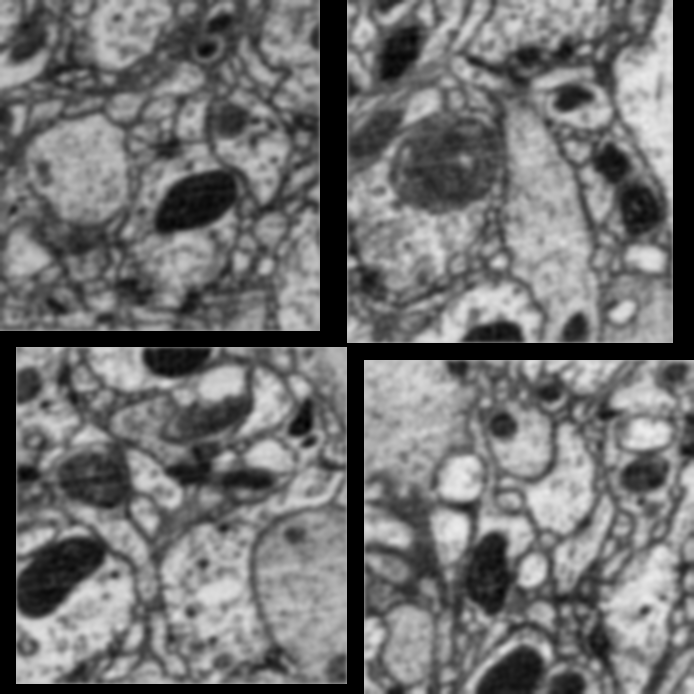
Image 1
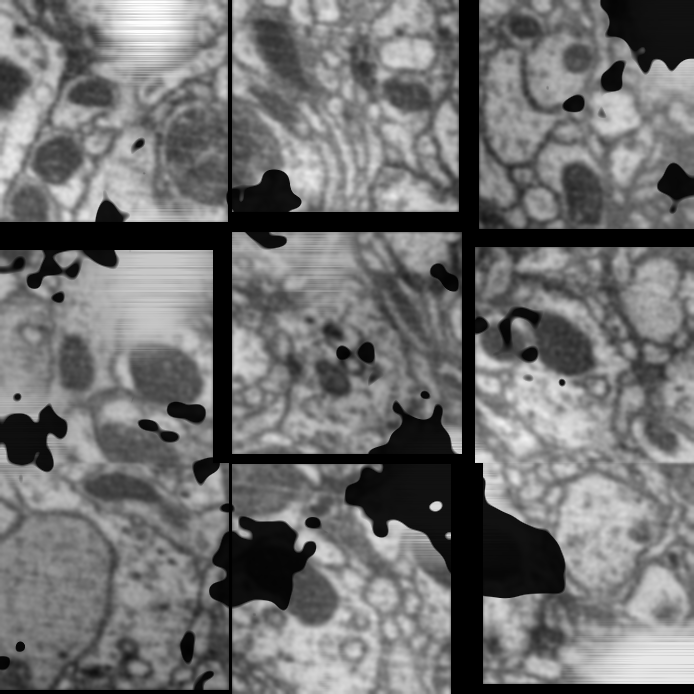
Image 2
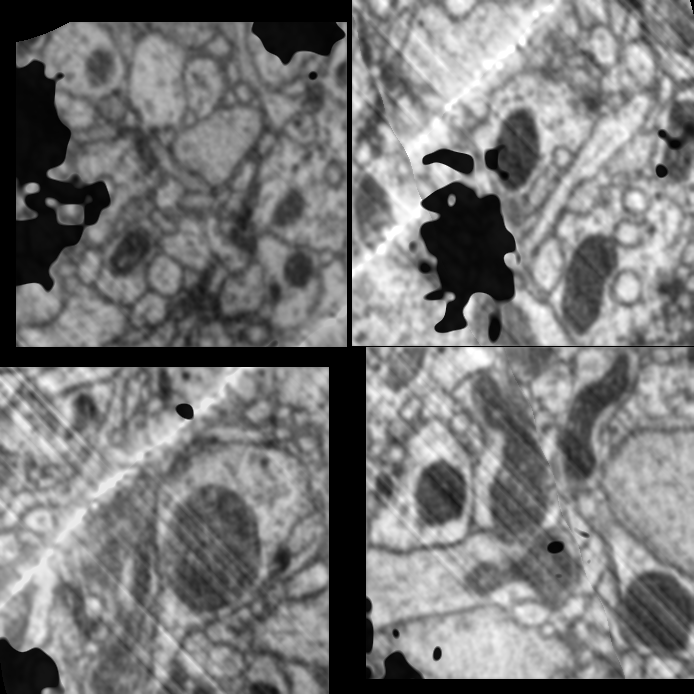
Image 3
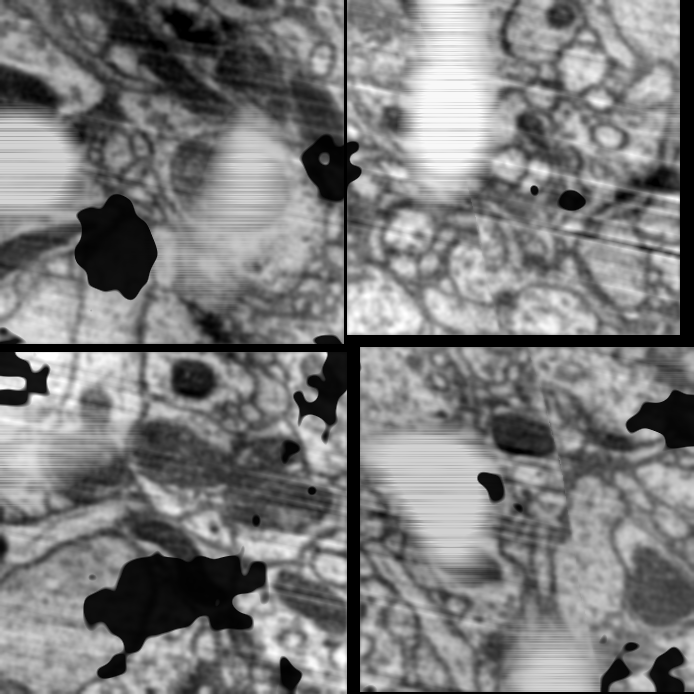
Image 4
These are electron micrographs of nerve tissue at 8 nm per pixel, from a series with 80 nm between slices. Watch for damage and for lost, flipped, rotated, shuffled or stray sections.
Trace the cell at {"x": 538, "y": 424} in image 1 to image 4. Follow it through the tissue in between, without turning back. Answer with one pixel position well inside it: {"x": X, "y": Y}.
{"x": 542, "y": 23}

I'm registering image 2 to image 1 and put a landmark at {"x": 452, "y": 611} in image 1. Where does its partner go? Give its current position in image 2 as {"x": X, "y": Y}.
{"x": 616, "y": 266}

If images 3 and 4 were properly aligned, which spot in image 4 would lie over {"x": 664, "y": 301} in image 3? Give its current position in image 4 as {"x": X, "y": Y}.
{"x": 268, "y": 669}

